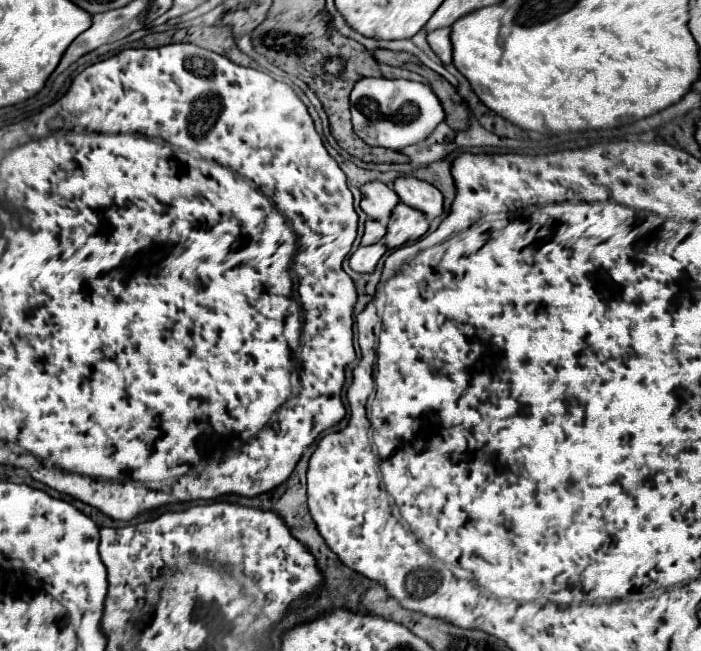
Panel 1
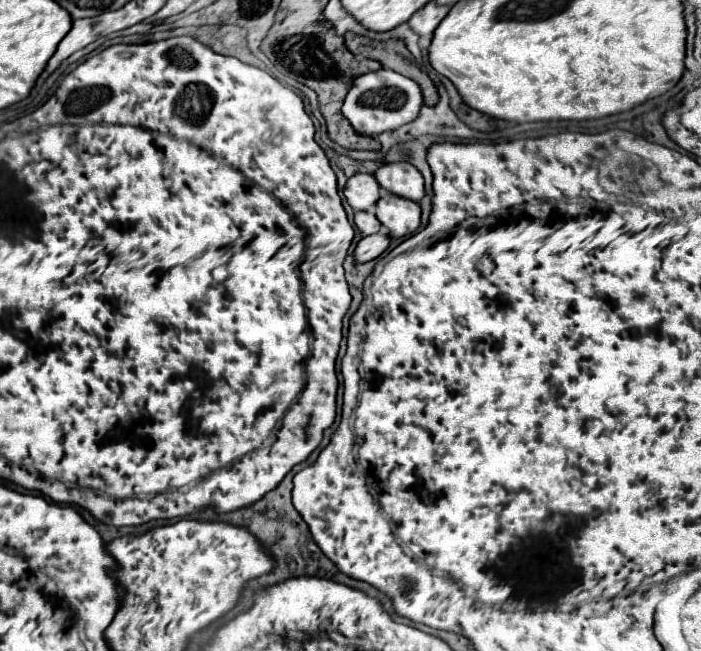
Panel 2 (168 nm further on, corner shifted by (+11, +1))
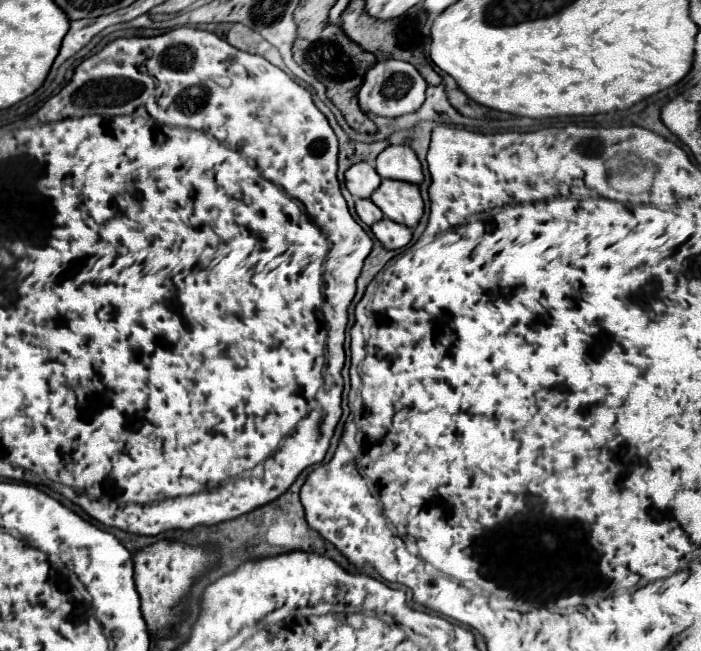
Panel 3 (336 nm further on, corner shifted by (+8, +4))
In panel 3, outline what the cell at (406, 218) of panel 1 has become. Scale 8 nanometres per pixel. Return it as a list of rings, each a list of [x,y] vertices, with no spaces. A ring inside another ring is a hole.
[[[382,180],[370,196],[372,202],[384,212],[386,218],[396,220],[408,228],[416,228],[424,212],[418,184],[402,180]]]

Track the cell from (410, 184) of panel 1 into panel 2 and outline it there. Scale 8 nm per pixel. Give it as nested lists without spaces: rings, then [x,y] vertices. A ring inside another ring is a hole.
[[[387,163],[381,165],[375,173],[377,183],[403,199],[419,203],[425,197],[425,187],[423,187],[423,175],[409,163]]]

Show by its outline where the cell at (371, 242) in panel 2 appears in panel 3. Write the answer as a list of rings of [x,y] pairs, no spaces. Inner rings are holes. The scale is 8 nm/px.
[[[388,218],[374,222],[372,232],[384,244],[384,248],[388,248],[388,250],[400,250],[412,240],[410,228],[406,228],[404,224],[398,224],[394,220],[388,220]]]

